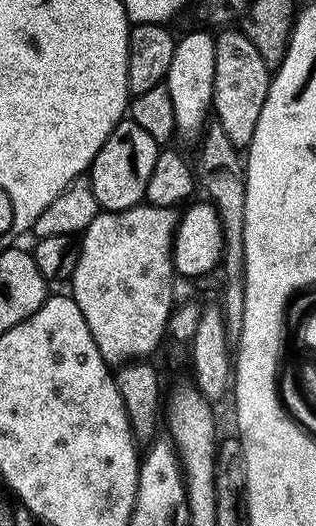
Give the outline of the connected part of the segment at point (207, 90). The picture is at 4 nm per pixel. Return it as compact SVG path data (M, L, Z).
M209 29L189 31L180 36L171 56L171 69L163 86L171 93L171 106L175 109L175 125L180 138L196 140L204 132L211 115L213 90L215 89L215 35Z

